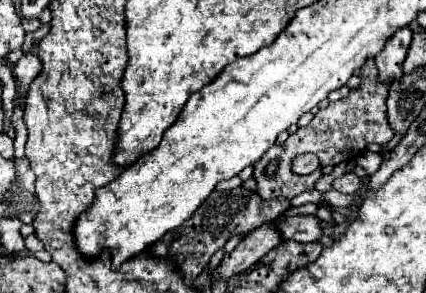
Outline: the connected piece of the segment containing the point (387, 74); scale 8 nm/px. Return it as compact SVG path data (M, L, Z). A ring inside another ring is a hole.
M400 28L394 36L390 36L382 52L376 56L380 80L396 80L402 76L402 60L406 58L406 48L410 46L410 32L410 28Z

